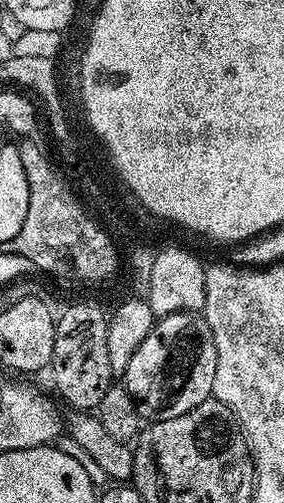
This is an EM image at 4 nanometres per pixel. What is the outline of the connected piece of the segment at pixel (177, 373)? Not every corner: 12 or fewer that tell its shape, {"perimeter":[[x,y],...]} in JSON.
{"perimeter":[[204,315],[162,316],[123,374],[137,415],[179,418],[210,399]]}

